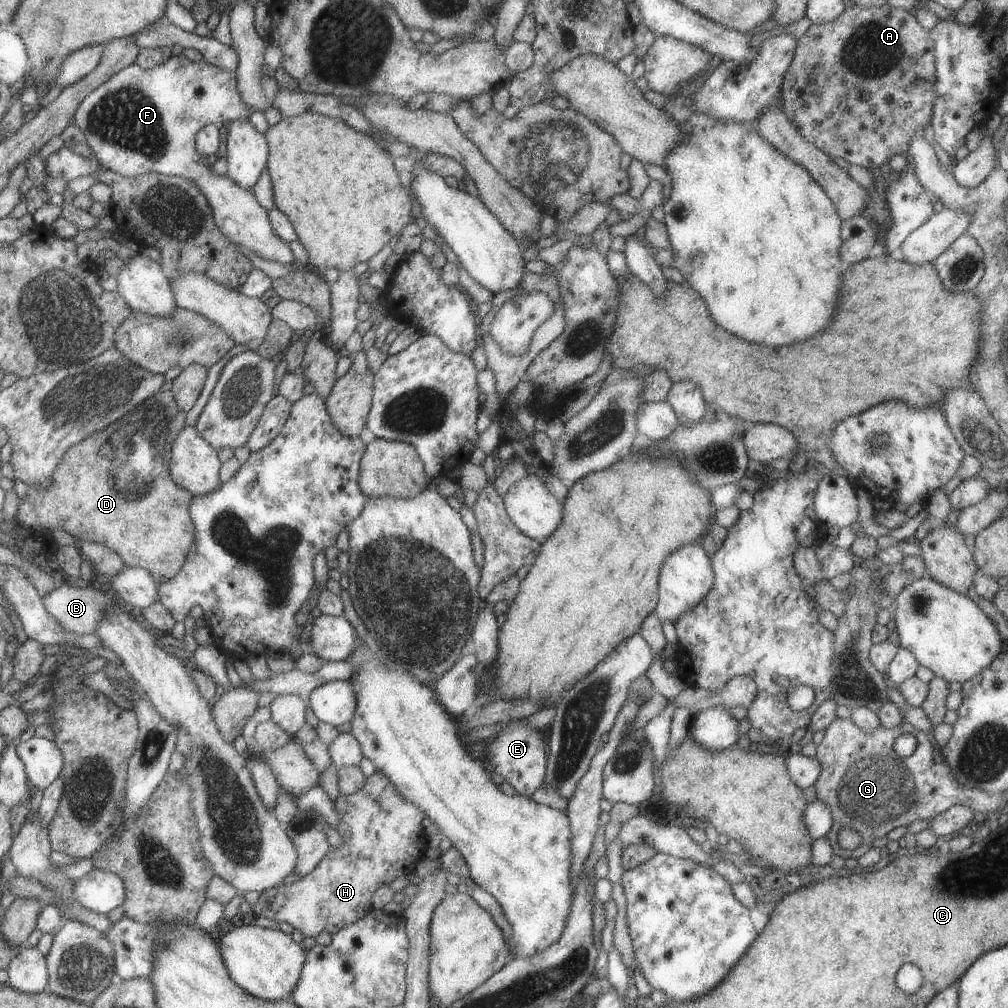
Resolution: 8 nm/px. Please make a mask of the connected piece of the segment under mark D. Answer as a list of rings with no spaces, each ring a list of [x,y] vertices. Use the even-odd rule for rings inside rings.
[[[171,390],[165,392],[158,391],[156,394],[152,394],[148,400],[144,400],[142,404],[138,404],[132,412],[128,412],[128,414],[122,416],[120,420],[112,422],[110,426],[106,426],[102,432],[88,434],[82,442],[78,442],[76,446],[72,446],[72,448],[66,452],[66,456],[62,458],[58,470],[50,476],[50,486],[48,486],[48,488],[42,488],[42,486],[38,486],[38,484],[29,486],[26,498],[19,500],[15,520],[20,522],[20,525],[24,527],[27,526],[29,530],[35,533],[38,533],[39,529],[41,529],[41,535],[50,530],[60,530],[60,528],[62,528],[62,530],[66,530],[66,532],[74,536],[76,543],[82,540],[100,542],[100,544],[108,546],[110,550],[114,550],[114,552],[122,558],[122,562],[124,562],[125,566],[140,566],[148,570],[159,585],[162,584],[162,582],[170,580],[170,578],[173,579],[174,576],[180,572],[180,568],[184,566],[184,562],[186,562],[186,556],[188,556],[188,552],[190,552],[190,548],[192,548],[194,544],[194,532],[196,532],[194,521],[188,512],[193,494],[189,490],[186,490],[186,488],[178,486],[174,480],[172,480],[169,467],[174,440],[176,440],[176,436],[180,434],[180,430],[186,426],[186,414],[187,412],[182,412],[182,410],[178,408],[174,392]]]

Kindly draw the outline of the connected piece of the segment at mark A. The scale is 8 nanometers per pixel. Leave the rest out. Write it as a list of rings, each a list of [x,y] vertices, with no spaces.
[[[888,3],[880,7],[854,5],[846,7],[844,12],[832,22],[812,23],[803,36],[797,40],[797,44],[792,64],[788,66],[788,70],[784,74],[781,90],[784,98],[782,106],[788,120],[796,126],[798,132],[810,144],[816,146],[821,152],[826,152],[831,159],[844,158],[848,164],[862,166],[868,171],[878,169],[882,164],[886,164],[895,154],[902,155],[909,152],[910,140],[932,120],[935,98],[934,84],[936,84],[934,40],[932,40],[930,32],[918,22],[915,15],[912,15],[908,10],[892,8]]]

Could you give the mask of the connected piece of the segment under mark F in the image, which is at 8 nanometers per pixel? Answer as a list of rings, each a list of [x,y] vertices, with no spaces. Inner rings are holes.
[[[172,55],[168,62],[144,69],[138,63],[131,64],[114,74],[108,82],[93,90],[75,112],[75,125],[84,132],[88,146],[95,159],[104,169],[128,178],[138,178],[142,174],[154,172],[164,176],[182,177],[192,180],[204,194],[212,207],[213,217],[218,228],[224,232],[233,244],[244,246],[264,260],[280,264],[296,263],[294,254],[287,242],[284,242],[272,228],[269,214],[256,200],[250,188],[242,188],[232,182],[227,175],[217,174],[211,166],[201,162],[202,154],[196,152],[196,134],[209,124],[221,124],[226,121],[246,120],[253,111],[248,110],[240,98],[237,87],[237,73],[222,70],[206,60],[192,62],[185,55]]]

